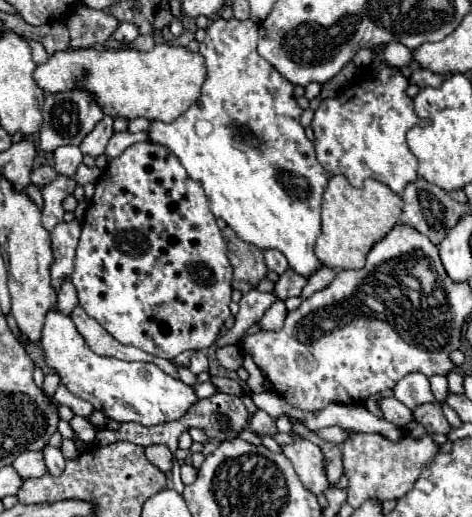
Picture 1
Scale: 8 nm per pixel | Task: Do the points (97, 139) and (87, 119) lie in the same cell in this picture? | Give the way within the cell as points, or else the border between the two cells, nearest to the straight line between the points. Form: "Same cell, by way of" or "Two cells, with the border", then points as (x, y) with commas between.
Two cells, with the border (79, 146), (83, 139), (97, 126), (97, 123), (103, 119), (104, 115)

